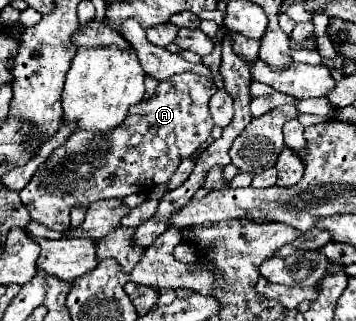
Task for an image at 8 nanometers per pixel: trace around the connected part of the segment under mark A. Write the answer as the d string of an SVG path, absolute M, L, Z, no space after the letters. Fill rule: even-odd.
M185 71L185 73L173 75L167 81L161 81L157 91L153 93L153 97L131 107L131 111L127 113L127 119L119 127L115 127L115 131L107 131L107 135L91 135L91 131L71 133L69 139L61 147L57 147L45 163L39 165L33 179L19 193L23 205L31 213L31 219L35 223L49 227L49 229L67 231L69 213L77 205L89 207L91 203L95 203L99 199L111 199L111 197L123 199L131 193L143 193L155 185L167 183L171 179L171 175L175 173L177 165L183 159L191 157L195 153L195 149L203 141L207 141L207 137L211 135L213 119L211 119L207 105L209 105L209 99L215 91L217 91L217 87L215 87L211 77ZM91 157L99 159L97 161L99 165L95 167L93 175L91 175Z

